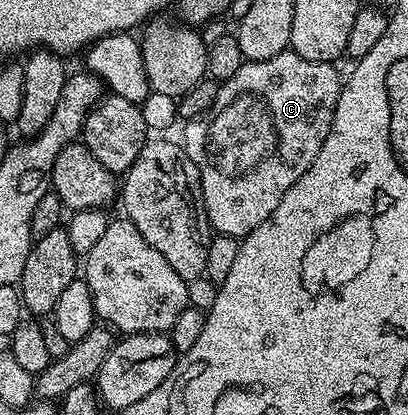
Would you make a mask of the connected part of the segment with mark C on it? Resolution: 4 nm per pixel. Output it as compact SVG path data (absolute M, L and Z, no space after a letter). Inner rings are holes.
M291 48L284 50L279 56L271 56L271 60L259 60L258 62L247 60L241 65L239 72L235 72L235 76L231 76L227 81L218 85L217 95L207 116L190 118L184 123L183 145L187 156L191 156L195 168L199 172L201 203L205 206L205 214L209 217L210 227L217 234L226 234L228 237L238 240L248 236L255 228L259 228L259 224L263 224L263 220L267 220L267 216L271 216L271 212L275 212L275 208L279 208L279 200L283 200L283 196L291 188L291 184L295 184L295 180L299 180L299 176L303 176L303 172L307 172L307 168L311 168L311 160L315 160L315 156L319 156L319 148L323 148L323 140L327 140L327 132L331 132L335 108L339 104L343 78L342 75L337 75L337 68L332 62L303 60L303 56L299 56Z

